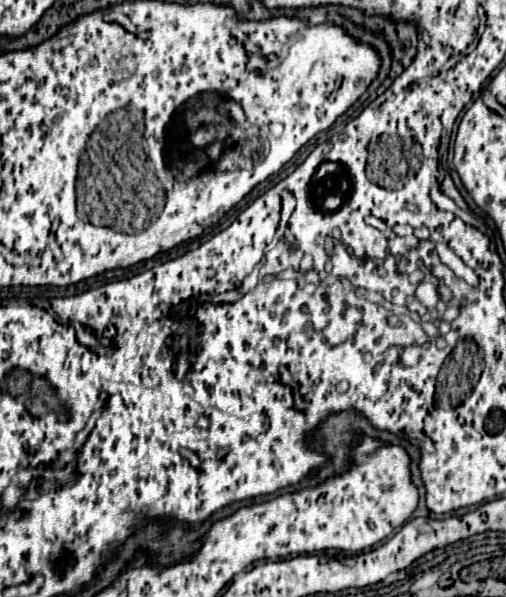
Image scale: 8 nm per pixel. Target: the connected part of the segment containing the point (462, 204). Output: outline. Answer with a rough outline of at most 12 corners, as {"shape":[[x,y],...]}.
{"shape":[[449,174],[440,182],[442,192],[458,207],[468,208]]}

